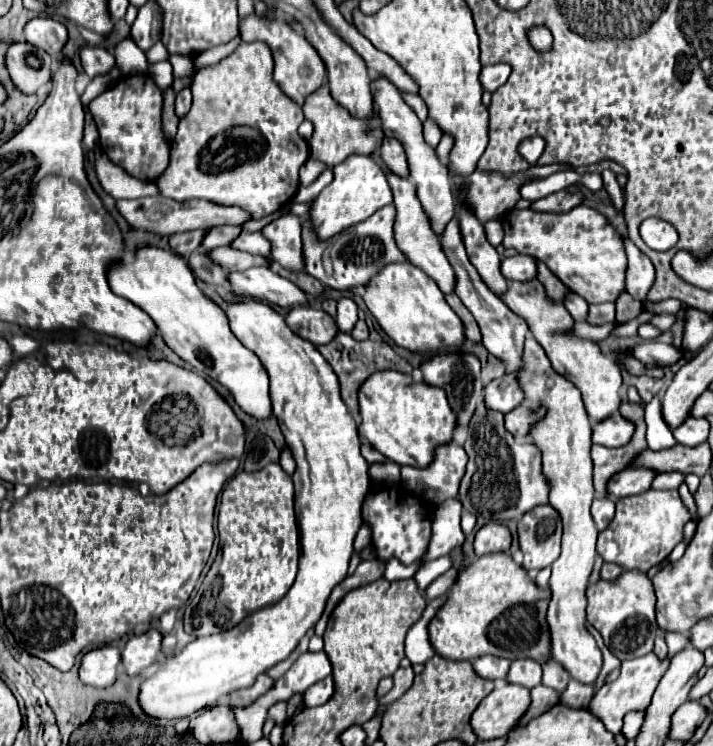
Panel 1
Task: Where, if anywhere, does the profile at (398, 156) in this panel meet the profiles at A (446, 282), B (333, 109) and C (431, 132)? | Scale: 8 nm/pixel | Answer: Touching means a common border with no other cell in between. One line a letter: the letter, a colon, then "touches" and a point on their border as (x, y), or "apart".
A: touches (394, 172)
B: touches (380, 144)
C: apart

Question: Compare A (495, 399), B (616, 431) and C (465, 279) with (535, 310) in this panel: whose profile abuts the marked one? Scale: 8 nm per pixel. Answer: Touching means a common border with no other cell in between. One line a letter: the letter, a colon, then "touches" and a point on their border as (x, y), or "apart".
A: apart
B: touches (606, 418)
C: touches (514, 312)

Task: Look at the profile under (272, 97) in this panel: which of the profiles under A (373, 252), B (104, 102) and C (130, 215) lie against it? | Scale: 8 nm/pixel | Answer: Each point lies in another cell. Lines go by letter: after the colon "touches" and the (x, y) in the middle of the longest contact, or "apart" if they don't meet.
A: apart
B: touches (168, 162)
C: touches (208, 201)

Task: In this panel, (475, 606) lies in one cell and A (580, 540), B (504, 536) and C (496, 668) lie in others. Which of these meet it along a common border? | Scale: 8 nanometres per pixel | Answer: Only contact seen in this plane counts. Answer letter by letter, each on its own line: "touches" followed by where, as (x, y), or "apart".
A: touches (547, 626)
B: touches (493, 552)
C: touches (493, 655)

